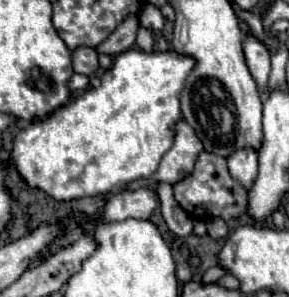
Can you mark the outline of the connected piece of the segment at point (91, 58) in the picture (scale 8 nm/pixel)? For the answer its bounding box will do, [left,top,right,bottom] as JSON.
[72,46,100,74]

